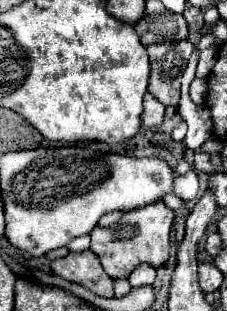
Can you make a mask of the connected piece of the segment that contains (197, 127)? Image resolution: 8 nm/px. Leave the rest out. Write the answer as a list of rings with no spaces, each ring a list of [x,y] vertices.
[[[195,51],[185,73],[183,73],[183,87],[181,87],[181,103],[179,103],[179,115],[187,123],[189,131],[183,139],[187,149],[199,149],[209,137],[211,137],[211,113],[205,105],[195,105],[189,99],[189,83],[195,79],[195,65],[197,65],[199,53]]]

